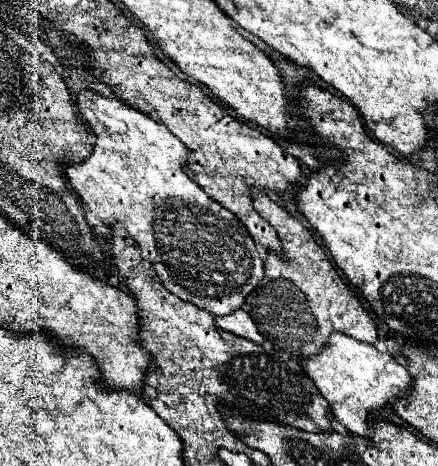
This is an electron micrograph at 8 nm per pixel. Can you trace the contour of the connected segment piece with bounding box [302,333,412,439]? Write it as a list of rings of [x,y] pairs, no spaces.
[[[334,333],[326,347],[314,357],[304,357],[302,365],[318,391],[328,399],[334,417],[364,439],[372,435],[370,415],[374,409],[386,407],[396,397],[402,397],[402,393],[412,393],[408,369],[398,365],[390,353],[380,353],[376,347],[342,333]]]

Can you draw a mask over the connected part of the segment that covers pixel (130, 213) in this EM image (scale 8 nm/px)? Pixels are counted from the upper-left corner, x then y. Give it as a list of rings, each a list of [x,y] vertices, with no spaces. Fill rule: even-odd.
[[[82,91],[78,109],[94,131],[96,143],[90,159],[66,167],[66,175],[90,213],[106,227],[116,223],[124,225],[128,235],[140,245],[142,257],[154,263],[154,271],[162,285],[176,297],[190,301],[212,315],[230,315],[240,309],[250,291],[262,281],[264,261],[246,227],[188,177],[184,167],[192,151],[188,151],[188,147],[164,125],[154,123],[146,113],[124,105],[118,99],[102,97],[96,91]]]

